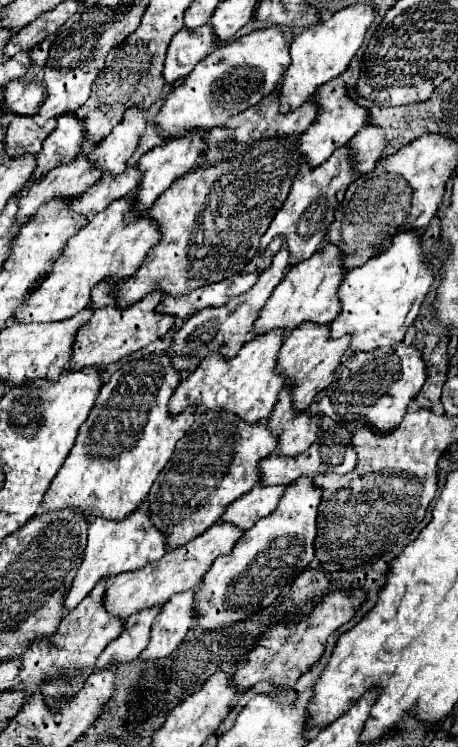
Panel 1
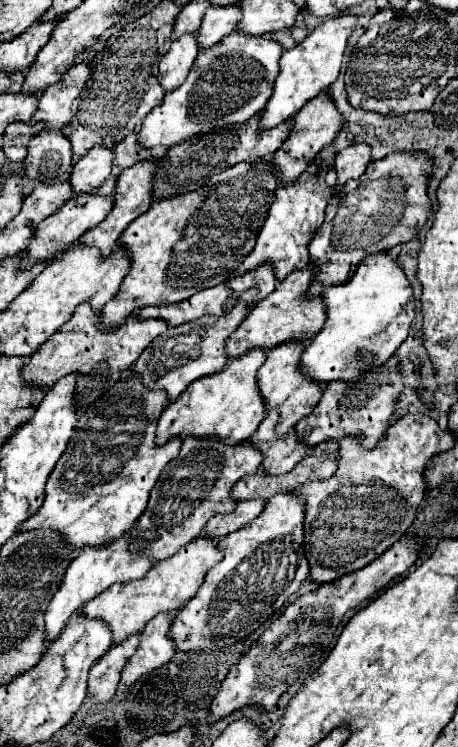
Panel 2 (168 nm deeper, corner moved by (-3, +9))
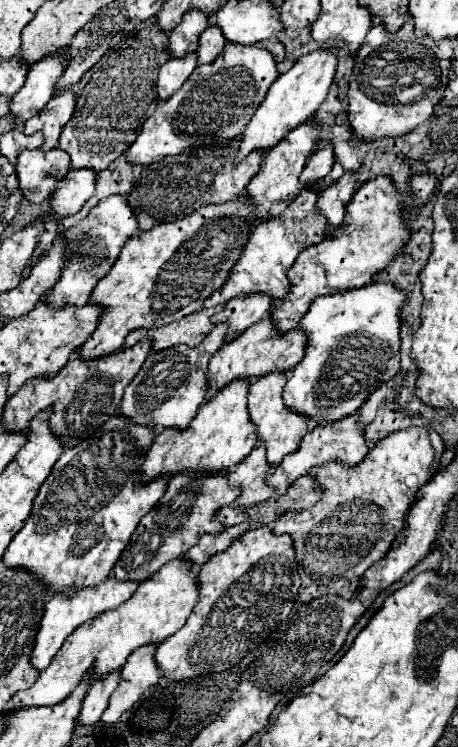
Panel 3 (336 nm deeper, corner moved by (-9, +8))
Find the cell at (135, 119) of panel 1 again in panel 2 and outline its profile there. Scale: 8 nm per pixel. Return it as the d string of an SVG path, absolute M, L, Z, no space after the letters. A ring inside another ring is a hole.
M92 147L74 167L68 177L68 183L72 185L74 195L84 195L84 193L94 193L104 179L110 175L114 159L114 149L104 149L104 147Z

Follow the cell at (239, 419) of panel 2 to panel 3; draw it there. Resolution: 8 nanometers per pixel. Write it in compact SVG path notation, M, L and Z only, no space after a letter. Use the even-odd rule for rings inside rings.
M234 380L200 406L188 428L164 428L146 452L146 460L142 464L144 480L180 470L220 472L242 462L258 444L258 434L248 414L248 388L250 380Z

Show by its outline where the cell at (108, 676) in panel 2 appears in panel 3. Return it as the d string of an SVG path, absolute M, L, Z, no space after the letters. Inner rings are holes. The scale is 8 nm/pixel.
M114 670L92 684L78 716L80 724L96 724L102 718L102 712L108 708L112 692L118 688L118 682L120 682L120 670Z

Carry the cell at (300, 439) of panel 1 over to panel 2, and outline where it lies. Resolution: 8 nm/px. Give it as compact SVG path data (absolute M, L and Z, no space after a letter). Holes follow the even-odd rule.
M270 411L250 439L250 443L264 455L264 475L284 475L308 455L308 449L296 439L294 433L288 437L276 437L276 423L278 413Z

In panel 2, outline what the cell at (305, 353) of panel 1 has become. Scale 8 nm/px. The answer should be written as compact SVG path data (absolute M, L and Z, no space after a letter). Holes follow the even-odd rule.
M288 341L280 347L274 347L272 351L266 353L266 361L262 363L262 367L258 369L258 389L260 395L266 403L266 411L276 409L280 419L276 425L276 435L284 437L290 433L290 429L304 419L306 415L312 413L312 409L318 405L320 397L322 397L322 389L318 383L310 381L306 375L300 373L298 365L300 365L300 355L302 355L302 343L296 341Z

